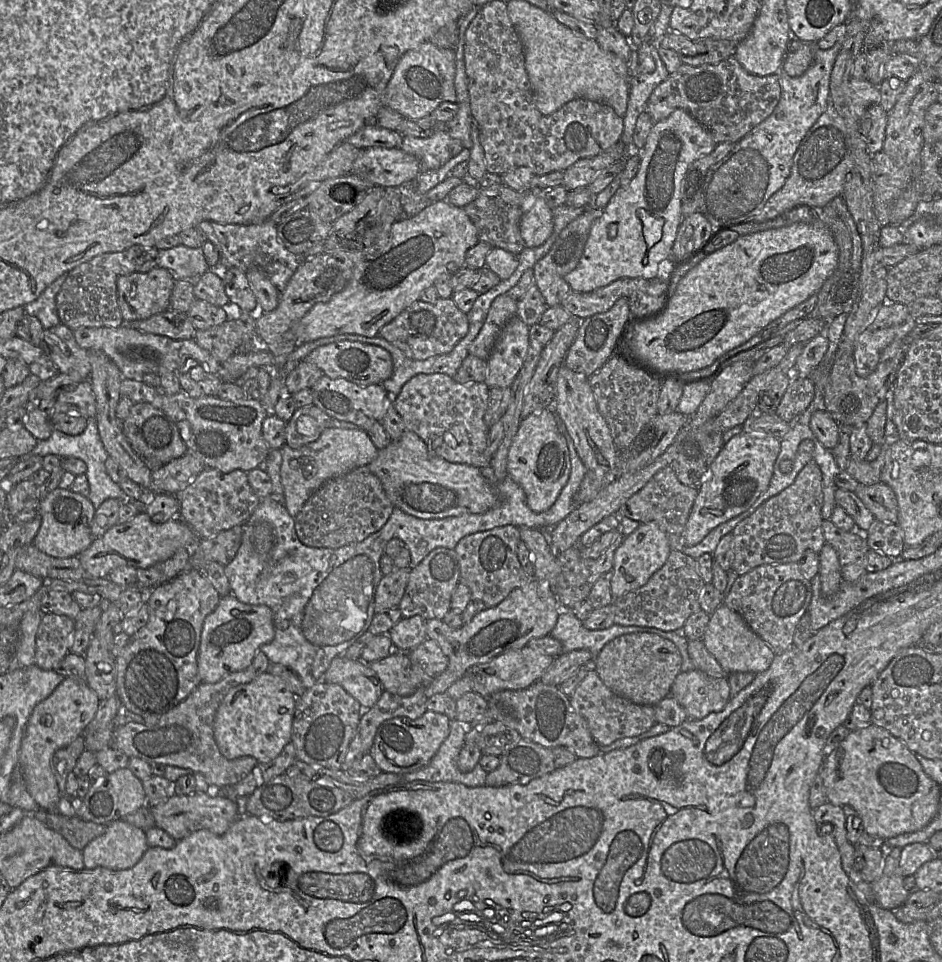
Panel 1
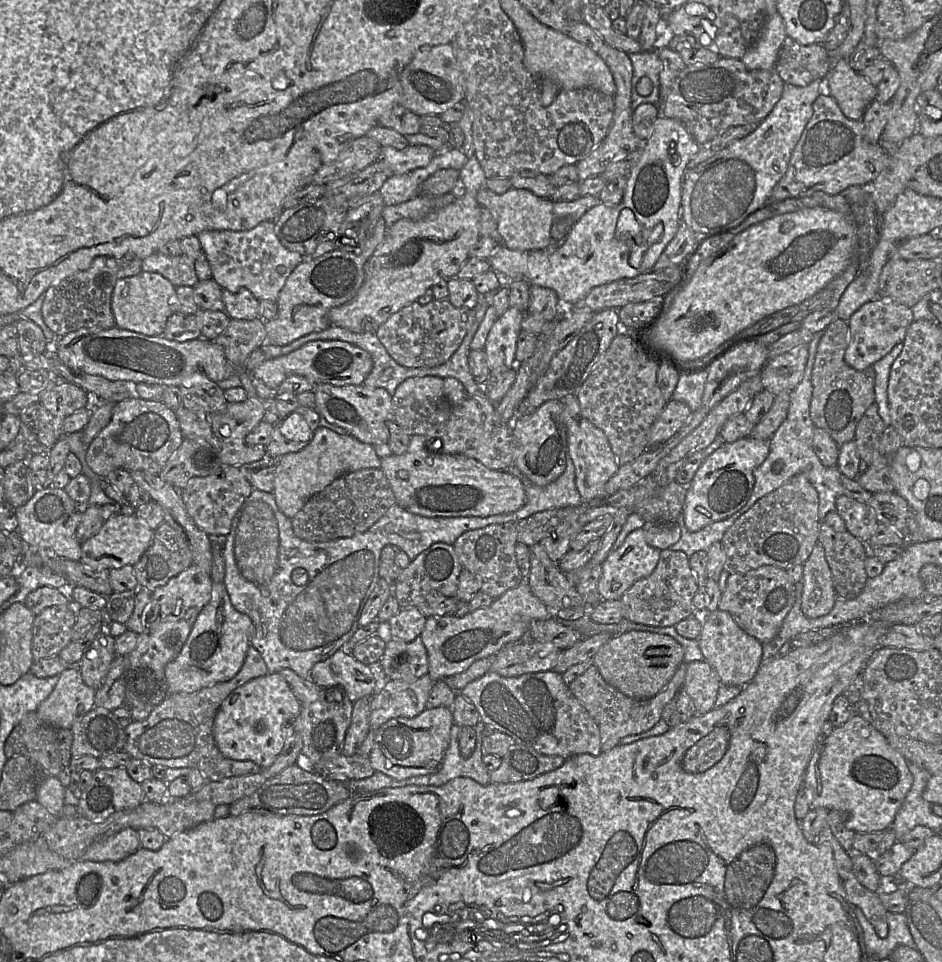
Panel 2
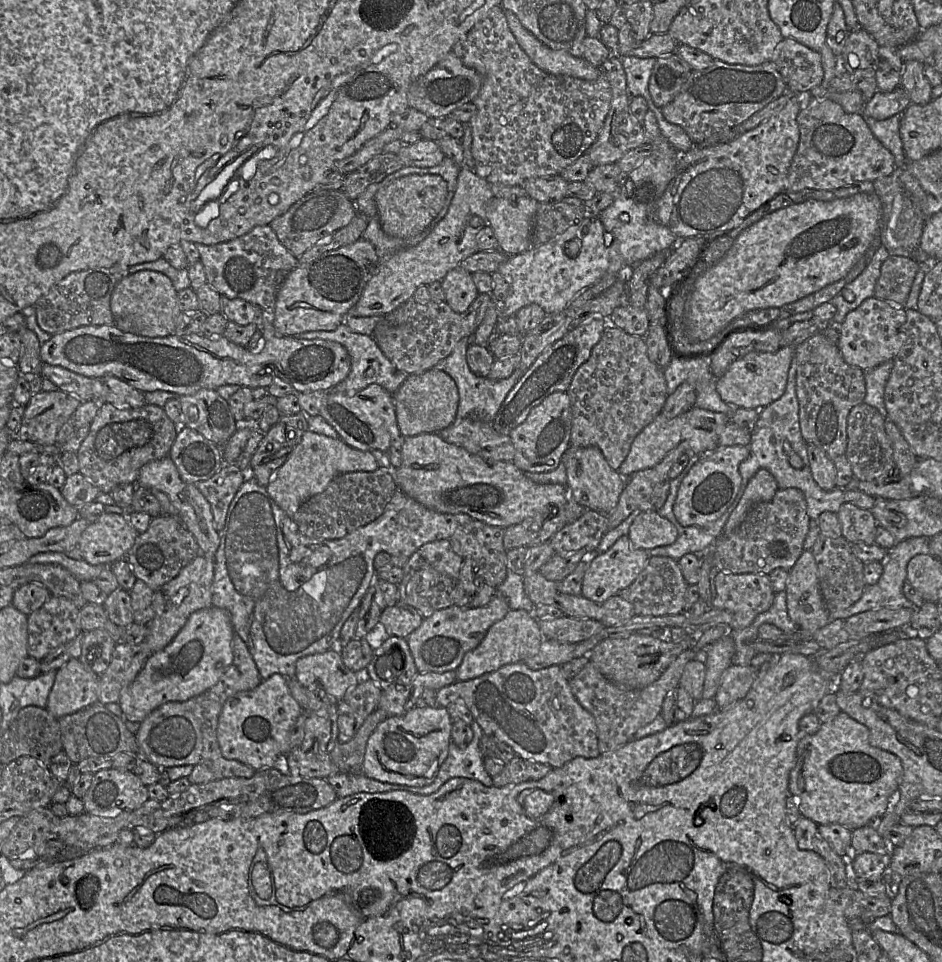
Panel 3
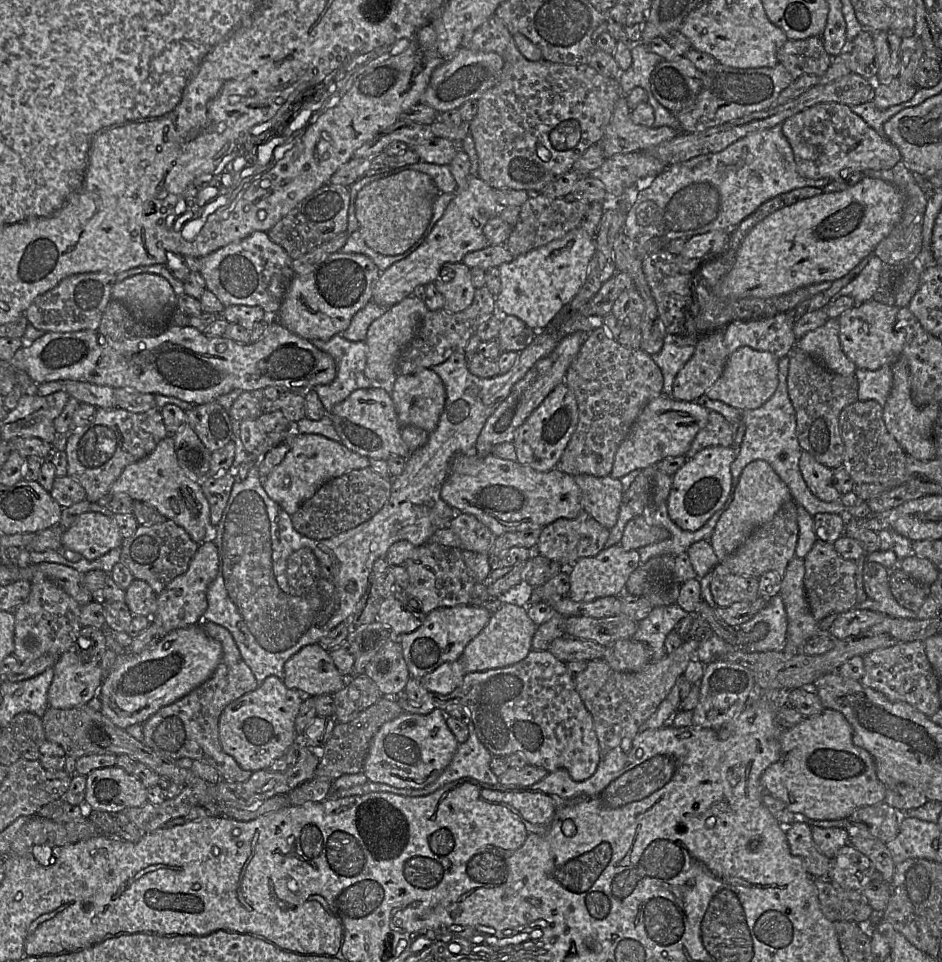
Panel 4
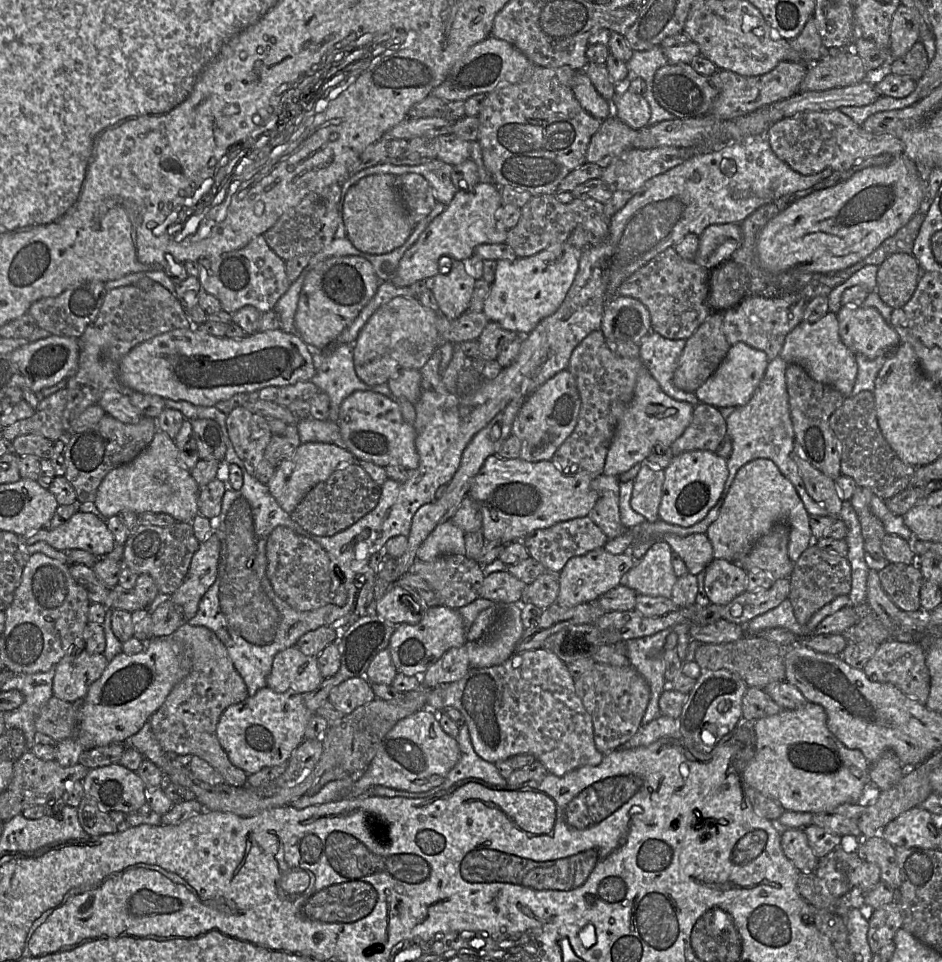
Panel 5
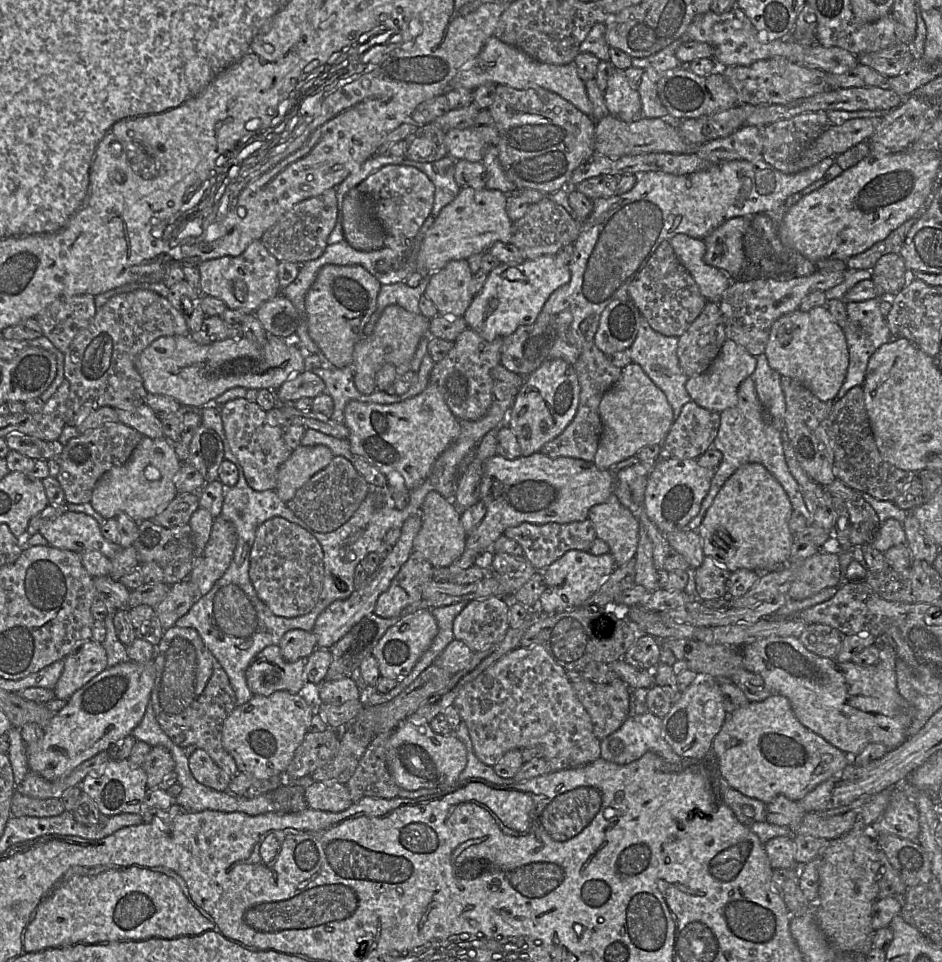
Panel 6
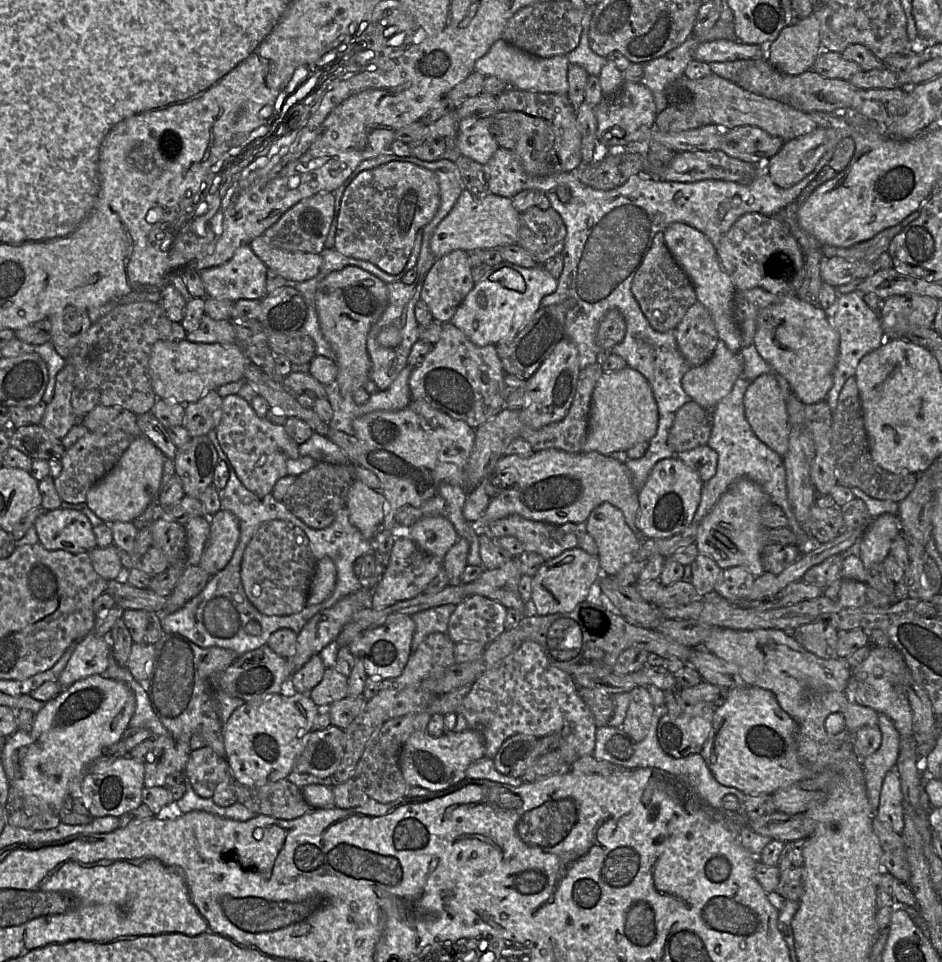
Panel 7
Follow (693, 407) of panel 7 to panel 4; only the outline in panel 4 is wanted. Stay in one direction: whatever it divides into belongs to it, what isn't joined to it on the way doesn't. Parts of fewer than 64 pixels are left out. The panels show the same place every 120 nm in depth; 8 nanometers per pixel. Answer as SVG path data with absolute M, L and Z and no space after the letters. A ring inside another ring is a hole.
M709 411L707 424L696 434L685 456L689 459L708 447L730 447L732 445L732 424L720 413Z

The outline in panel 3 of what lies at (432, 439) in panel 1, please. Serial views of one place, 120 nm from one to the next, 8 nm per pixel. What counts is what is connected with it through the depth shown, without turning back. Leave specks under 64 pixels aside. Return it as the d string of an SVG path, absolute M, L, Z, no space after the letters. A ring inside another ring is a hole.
M476 417L456 419L438 434L447 443L484 459L513 462L515 457L511 437L499 434L492 423Z

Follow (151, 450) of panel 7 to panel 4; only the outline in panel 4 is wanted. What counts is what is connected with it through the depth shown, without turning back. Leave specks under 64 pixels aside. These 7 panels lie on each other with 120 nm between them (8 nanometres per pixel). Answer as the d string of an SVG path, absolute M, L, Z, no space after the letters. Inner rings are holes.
M173 435L162 439L153 452L141 460L125 467L113 483L108 495L125 493L134 501L141 501L155 508L166 519L183 527L198 544L204 542L210 522L210 506L205 497L201 481L189 476L179 465Z

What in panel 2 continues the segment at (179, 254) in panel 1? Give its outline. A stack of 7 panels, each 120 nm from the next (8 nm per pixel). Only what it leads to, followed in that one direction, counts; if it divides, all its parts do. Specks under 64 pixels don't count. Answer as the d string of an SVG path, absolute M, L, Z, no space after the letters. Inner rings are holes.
M156 252L142 259L141 269L147 272L158 272L175 287L194 287L199 281L194 264L195 259L184 254L166 256L160 252Z

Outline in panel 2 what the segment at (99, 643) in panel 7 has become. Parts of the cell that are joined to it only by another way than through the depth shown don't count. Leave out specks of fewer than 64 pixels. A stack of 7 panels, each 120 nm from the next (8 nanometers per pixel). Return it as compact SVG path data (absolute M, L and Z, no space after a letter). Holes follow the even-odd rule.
M71 665L59 674L58 682L51 694L42 701L36 711L38 718L57 728L71 729L72 725L95 707L96 689L87 685L79 667Z

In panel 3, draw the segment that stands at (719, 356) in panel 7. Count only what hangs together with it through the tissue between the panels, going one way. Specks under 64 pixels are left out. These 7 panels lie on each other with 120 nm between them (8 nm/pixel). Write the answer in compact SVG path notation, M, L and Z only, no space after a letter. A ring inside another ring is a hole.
M781 347L775 353L749 352L735 360L723 376L716 379L716 390L721 399L733 407L762 409L784 394L794 355L794 347Z

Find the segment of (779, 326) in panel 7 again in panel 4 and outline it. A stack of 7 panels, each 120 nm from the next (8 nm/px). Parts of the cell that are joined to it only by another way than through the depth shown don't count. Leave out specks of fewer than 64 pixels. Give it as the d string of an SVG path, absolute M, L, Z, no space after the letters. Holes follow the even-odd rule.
M829 318L821 327L796 340L799 349L806 352L827 370L844 376L854 375L856 365L845 355L840 342L840 323Z

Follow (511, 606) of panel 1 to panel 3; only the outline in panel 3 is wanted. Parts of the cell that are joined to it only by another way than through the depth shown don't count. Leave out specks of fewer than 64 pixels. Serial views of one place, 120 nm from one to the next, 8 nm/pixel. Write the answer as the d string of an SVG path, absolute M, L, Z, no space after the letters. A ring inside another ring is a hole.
M497 595L485 606L462 608L452 605L424 618L422 624L406 638L418 672L456 670L464 655L476 648L484 639L488 629L503 619L509 610L505 598Z

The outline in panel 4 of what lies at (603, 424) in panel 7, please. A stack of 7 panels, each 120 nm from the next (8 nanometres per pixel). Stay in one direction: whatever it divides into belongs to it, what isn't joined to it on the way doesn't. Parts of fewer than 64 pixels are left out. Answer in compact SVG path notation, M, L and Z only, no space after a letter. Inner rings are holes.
M664 393L653 398L620 444L610 476L620 479L634 470L655 467L664 458L685 456L696 434L707 424L709 411L696 402L679 401Z

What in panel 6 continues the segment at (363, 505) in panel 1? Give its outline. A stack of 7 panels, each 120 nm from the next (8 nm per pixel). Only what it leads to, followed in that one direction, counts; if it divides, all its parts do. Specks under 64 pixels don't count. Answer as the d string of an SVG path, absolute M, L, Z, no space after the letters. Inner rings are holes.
M334 456L330 464L312 476L286 506L311 529L320 533L336 530L346 523L369 493L370 485L358 473L353 463L342 456Z

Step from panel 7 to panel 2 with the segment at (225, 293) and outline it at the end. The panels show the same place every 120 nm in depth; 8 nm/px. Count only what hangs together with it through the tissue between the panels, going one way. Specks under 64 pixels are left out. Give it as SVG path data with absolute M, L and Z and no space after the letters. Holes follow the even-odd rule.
M263 221L257 226L243 231L205 230L196 235L201 244L212 271L212 279L222 288L237 293L241 288L252 292L258 300L276 302L288 276L303 260L304 257L287 249L275 234L275 221Z

